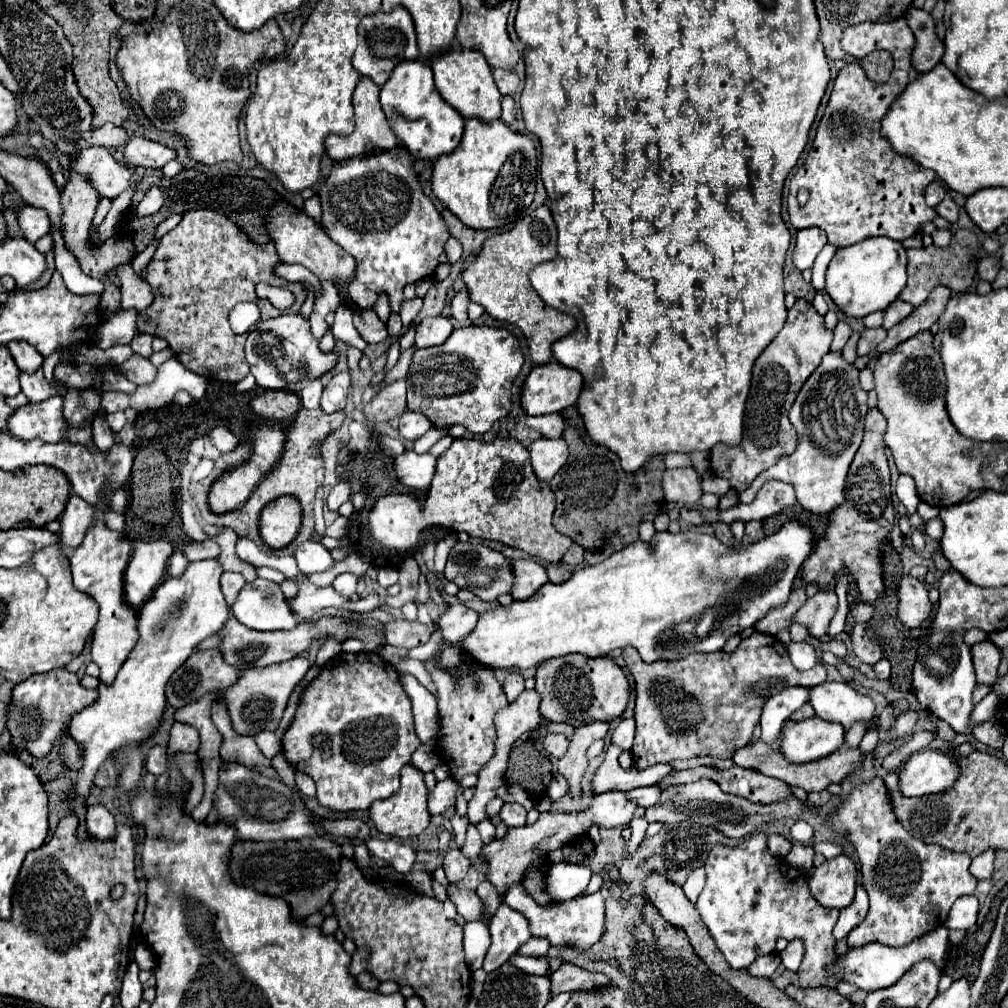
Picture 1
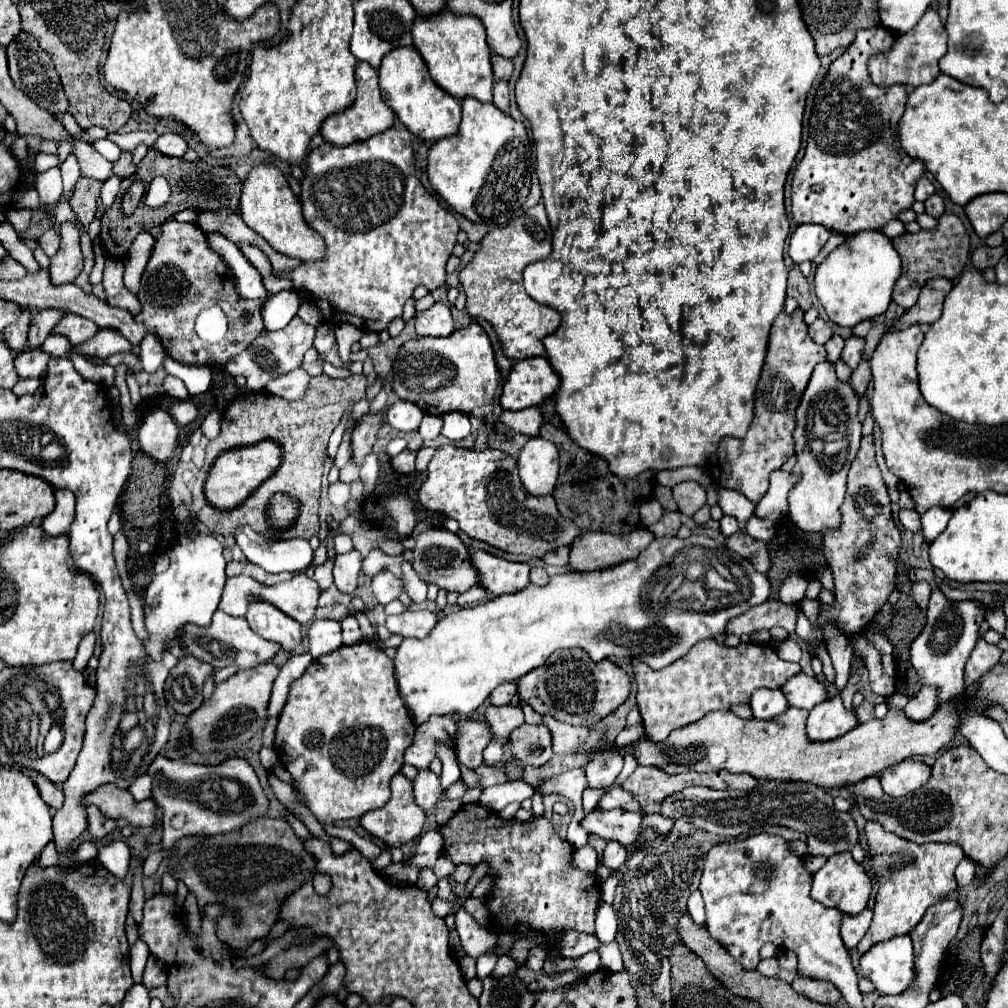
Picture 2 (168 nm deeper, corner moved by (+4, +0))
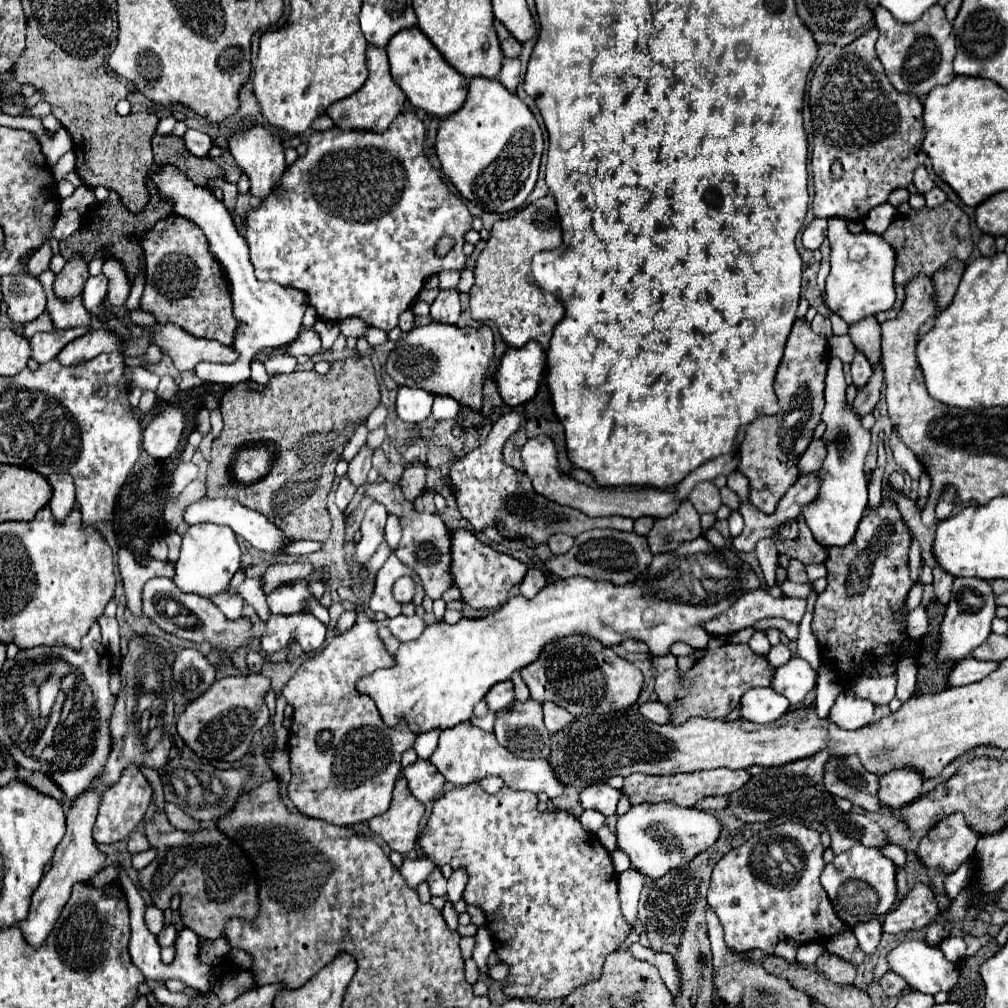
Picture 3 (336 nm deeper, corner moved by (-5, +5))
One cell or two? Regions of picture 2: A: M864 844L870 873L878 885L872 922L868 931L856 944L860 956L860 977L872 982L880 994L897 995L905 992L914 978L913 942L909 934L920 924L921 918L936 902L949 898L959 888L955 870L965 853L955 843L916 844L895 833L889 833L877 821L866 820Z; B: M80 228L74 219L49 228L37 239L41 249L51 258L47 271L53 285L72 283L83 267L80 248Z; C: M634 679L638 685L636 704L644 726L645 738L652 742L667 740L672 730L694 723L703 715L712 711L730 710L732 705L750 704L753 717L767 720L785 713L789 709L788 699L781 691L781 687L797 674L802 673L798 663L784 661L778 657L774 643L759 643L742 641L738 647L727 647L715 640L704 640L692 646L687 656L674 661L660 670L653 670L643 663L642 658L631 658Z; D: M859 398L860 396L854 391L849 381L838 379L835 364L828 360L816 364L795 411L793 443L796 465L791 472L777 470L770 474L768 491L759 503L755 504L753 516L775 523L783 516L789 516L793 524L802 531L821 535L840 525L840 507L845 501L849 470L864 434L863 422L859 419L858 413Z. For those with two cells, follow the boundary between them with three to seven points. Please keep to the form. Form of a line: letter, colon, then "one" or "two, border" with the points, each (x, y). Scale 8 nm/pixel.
A: two, border (908, 935), (893, 936), (887, 940), (880, 941), (873, 944), (862, 954)
B: two, border (59, 224), (58, 247), (53, 258)
C: two, border (780, 688), (765, 686), (757, 688), (750, 695), (749, 702)
D: two, border (790, 472), (794, 473), (798, 480), (788, 492), (787, 515)

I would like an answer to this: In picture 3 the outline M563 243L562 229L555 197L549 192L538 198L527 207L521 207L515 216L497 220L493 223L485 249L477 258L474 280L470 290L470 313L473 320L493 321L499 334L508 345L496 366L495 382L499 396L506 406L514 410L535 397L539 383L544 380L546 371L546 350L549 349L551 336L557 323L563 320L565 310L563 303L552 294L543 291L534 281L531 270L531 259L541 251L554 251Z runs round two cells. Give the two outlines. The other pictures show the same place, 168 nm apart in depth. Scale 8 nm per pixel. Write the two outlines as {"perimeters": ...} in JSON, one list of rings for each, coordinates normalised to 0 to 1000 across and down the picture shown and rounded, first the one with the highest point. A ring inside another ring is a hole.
{"perimeters":[[[[545,190],[523,205],[517,205],[511,214],[493,218],[489,221],[481,247],[473,256],[470,278],[466,288],[466,311],[469,317],[489,318],[495,331],[504,344],[517,345],[527,337],[533,338],[540,348],[545,346],[547,333],[553,320],[559,317],[561,308],[559,301],[548,292],[539,289],[530,279],[527,257],[537,249],[550,249],[559,241],[558,227],[551,195]]],[[[527,337],[517,345],[504,344],[492,363],[495,393],[510,407],[531,394],[542,368],[542,348]]]]}

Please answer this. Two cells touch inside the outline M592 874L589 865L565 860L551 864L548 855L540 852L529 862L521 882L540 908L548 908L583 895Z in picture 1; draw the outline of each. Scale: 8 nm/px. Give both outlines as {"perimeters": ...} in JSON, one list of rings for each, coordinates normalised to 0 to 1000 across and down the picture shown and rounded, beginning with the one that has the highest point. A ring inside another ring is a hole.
{"perimeters":[[[[536,845],[528,851],[518,868],[517,875],[521,886],[528,889],[536,901],[544,901],[554,897],[553,893],[548,892],[547,888],[542,885],[542,869],[545,859],[547,859],[547,854],[544,852],[544,848]]],[[[556,854],[545,859],[542,885],[553,895],[561,895],[578,888],[585,876],[588,863],[584,858]]]]}

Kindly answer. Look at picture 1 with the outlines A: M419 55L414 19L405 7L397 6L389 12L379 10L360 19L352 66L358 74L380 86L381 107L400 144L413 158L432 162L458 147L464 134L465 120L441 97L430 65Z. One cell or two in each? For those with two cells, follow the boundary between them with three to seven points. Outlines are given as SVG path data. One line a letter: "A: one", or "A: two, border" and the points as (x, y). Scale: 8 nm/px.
A: two, border (418, 58), (402, 60), (380, 86)

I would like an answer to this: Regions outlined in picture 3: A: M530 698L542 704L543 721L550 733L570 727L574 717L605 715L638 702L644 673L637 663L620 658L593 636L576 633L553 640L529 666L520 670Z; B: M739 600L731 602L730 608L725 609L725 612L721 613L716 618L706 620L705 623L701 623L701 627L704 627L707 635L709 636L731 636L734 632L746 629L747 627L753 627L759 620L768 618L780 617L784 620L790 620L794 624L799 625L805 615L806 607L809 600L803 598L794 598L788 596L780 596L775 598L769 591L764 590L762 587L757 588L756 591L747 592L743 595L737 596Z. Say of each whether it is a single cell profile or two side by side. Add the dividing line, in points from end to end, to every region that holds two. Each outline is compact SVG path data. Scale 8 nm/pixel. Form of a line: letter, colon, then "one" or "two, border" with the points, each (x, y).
A: two, border (541, 703), (548, 700), (553, 701), (574, 716)
B: one

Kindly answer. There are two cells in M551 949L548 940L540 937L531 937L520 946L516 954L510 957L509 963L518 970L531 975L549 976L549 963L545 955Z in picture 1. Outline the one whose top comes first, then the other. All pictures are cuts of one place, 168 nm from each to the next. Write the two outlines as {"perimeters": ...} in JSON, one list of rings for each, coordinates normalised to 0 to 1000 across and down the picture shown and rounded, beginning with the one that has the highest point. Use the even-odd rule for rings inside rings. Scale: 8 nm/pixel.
{"perimeters":[[[[527,930],[527,932],[524,932],[520,938],[515,939],[512,946],[538,949],[541,948],[546,941],[547,938],[545,937],[544,933],[540,933],[540,931],[536,930]]],[[[510,946],[506,949],[505,955],[511,957],[514,962],[520,965],[527,965],[527,967],[545,968],[545,955],[541,948],[519,948],[517,946]]]]}

